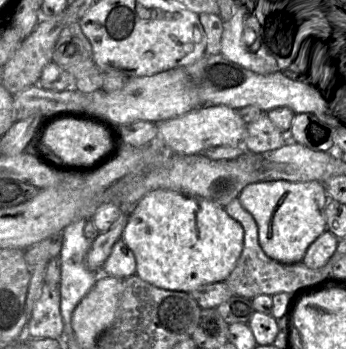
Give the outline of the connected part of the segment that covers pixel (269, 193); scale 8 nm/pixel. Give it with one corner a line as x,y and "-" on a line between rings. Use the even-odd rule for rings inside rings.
256,182
244,187
238,199
257,223
261,248
278,262
301,262
308,247
327,229
325,205
328,195
322,182

